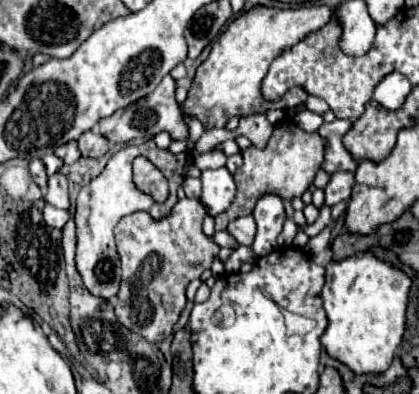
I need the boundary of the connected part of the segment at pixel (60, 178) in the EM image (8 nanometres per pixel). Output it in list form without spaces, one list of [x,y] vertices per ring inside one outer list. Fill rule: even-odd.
[[[54,173],[52,177],[48,177],[48,191],[46,191],[44,199],[58,209],[70,209],[68,181],[62,173]]]

